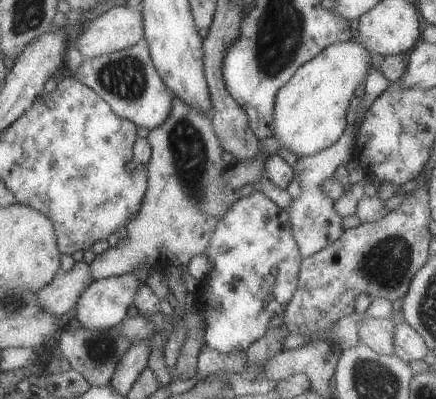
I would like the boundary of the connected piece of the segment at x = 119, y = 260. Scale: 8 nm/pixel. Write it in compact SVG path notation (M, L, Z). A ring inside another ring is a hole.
M174 96L172 113L168 120L150 133L150 142L154 149L154 156L148 165L150 169L150 188L144 201L144 208L135 220L128 223L128 238L117 246L109 248L103 254L97 255L91 264L92 276L95 280L102 280L113 276L122 276L135 272L142 266L149 266L152 270L168 265L170 270L182 273L189 271L189 261L199 255L206 254L212 243L213 234L226 211L241 198L241 190L233 188L223 174L230 167L223 161L223 148L215 133L211 118L199 110L187 105L181 98Z

